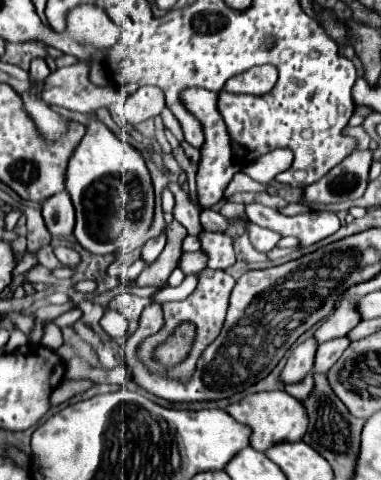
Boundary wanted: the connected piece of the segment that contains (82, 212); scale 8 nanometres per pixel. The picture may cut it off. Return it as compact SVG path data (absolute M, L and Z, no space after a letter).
M101 121L87 125L85 137L69 159L65 185L77 213L75 239L91 253L107 255L119 251L115 229L115 223L119 221L139 221L141 233L153 223L155 193L141 151L123 143Z

